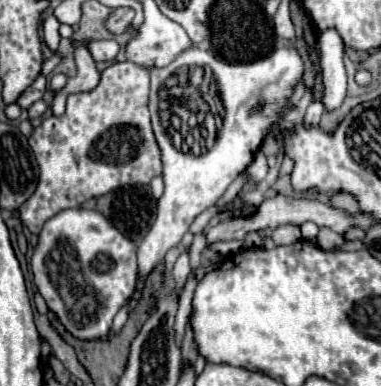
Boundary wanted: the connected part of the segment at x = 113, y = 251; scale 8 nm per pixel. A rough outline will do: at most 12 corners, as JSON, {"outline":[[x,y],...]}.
{"outline":[[54,215],[30,265],[78,339],[110,331],[136,243],[104,215]]}

